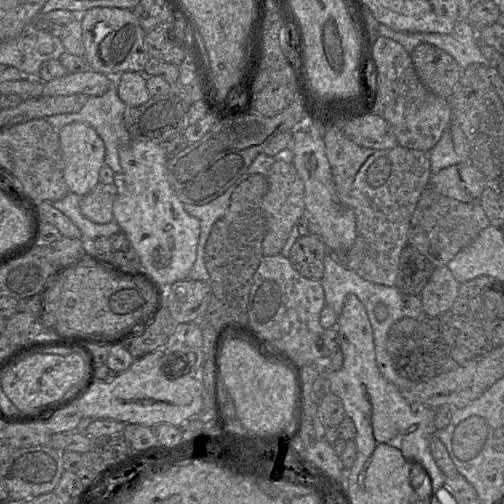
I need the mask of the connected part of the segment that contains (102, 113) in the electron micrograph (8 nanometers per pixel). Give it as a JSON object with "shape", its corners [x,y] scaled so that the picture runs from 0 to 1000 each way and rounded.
{"shape":[[[224,155],[222,171],[202,190],[179,190],[169,208],[153,224],[115,226],[91,232],[89,238],[113,258],[145,242],[163,242],[183,252],[206,282],[206,323],[226,339],[234,359],[234,349],[240,343],[236,300],[260,284],[258,266],[250,258],[244,242],[244,228],[250,214],[252,208],[234,190],[228,155]]]}

